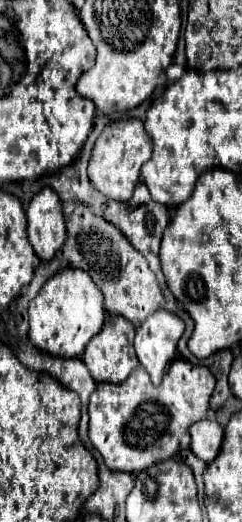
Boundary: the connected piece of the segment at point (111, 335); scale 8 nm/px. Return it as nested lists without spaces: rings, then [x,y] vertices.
[[[107,315],[103,329],[95,335],[95,339],[87,343],[83,353],[83,363],[87,365],[95,381],[123,383],[129,377],[129,373],[139,365],[133,349],[133,337],[135,337],[135,327],[127,319],[123,319],[121,315]]]

